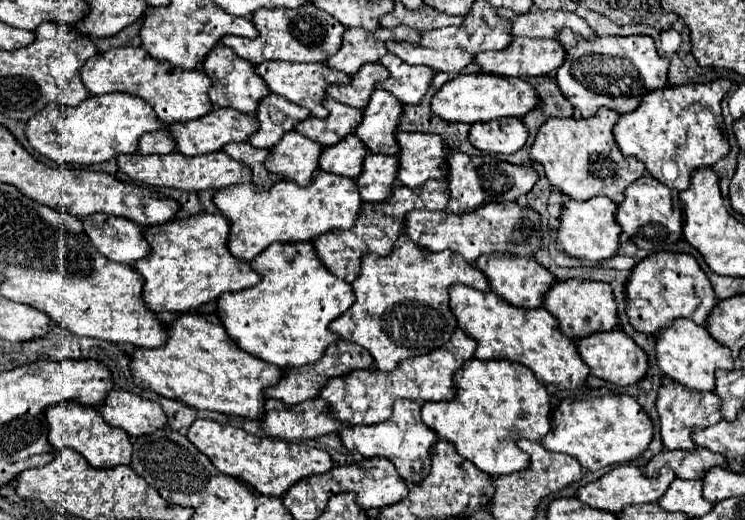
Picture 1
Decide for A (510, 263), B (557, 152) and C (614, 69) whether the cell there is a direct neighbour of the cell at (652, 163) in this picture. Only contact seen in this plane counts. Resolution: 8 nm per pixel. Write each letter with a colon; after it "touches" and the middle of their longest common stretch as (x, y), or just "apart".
A: apart
B: touches (620, 148)
C: touches (642, 100)

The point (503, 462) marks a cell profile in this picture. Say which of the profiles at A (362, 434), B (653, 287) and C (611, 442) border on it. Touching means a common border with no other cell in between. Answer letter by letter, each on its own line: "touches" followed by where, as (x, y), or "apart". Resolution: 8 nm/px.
A: touches (426, 423)
B: apart
C: touches (551, 424)

